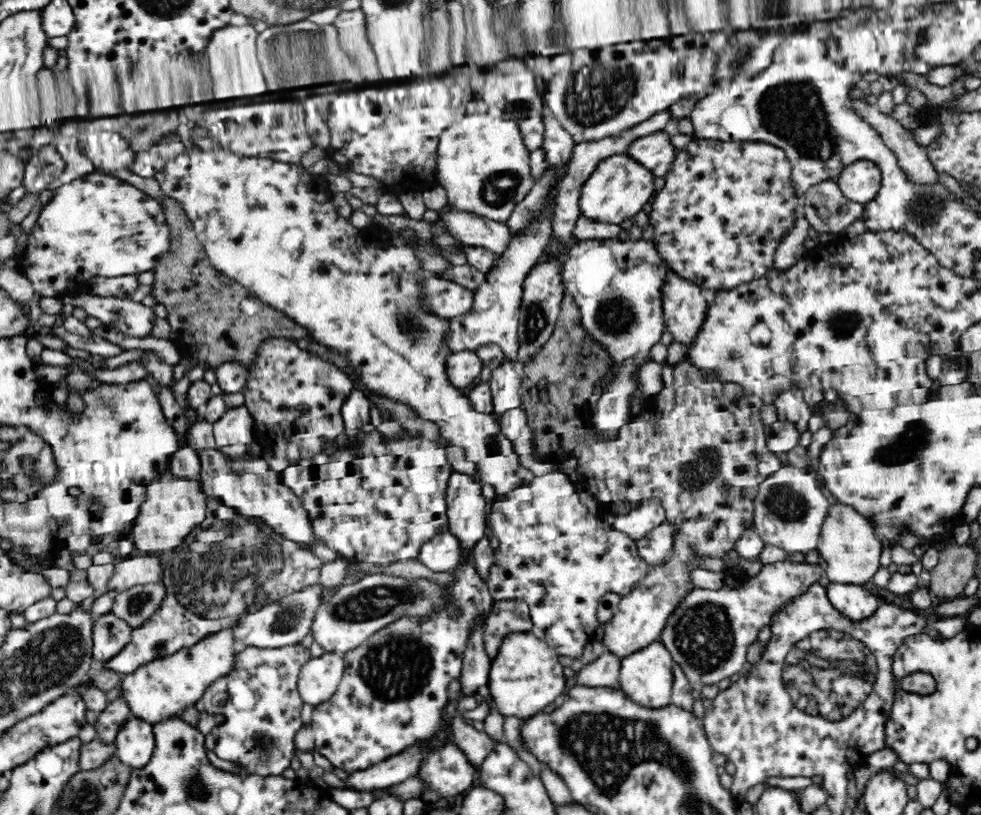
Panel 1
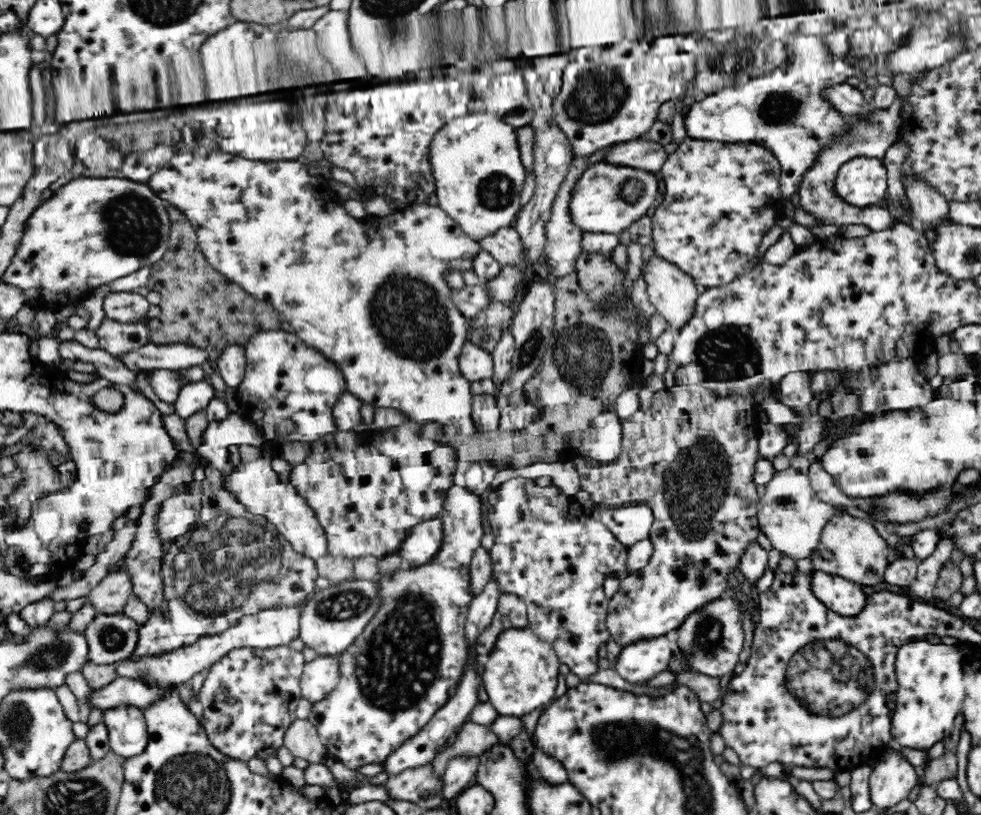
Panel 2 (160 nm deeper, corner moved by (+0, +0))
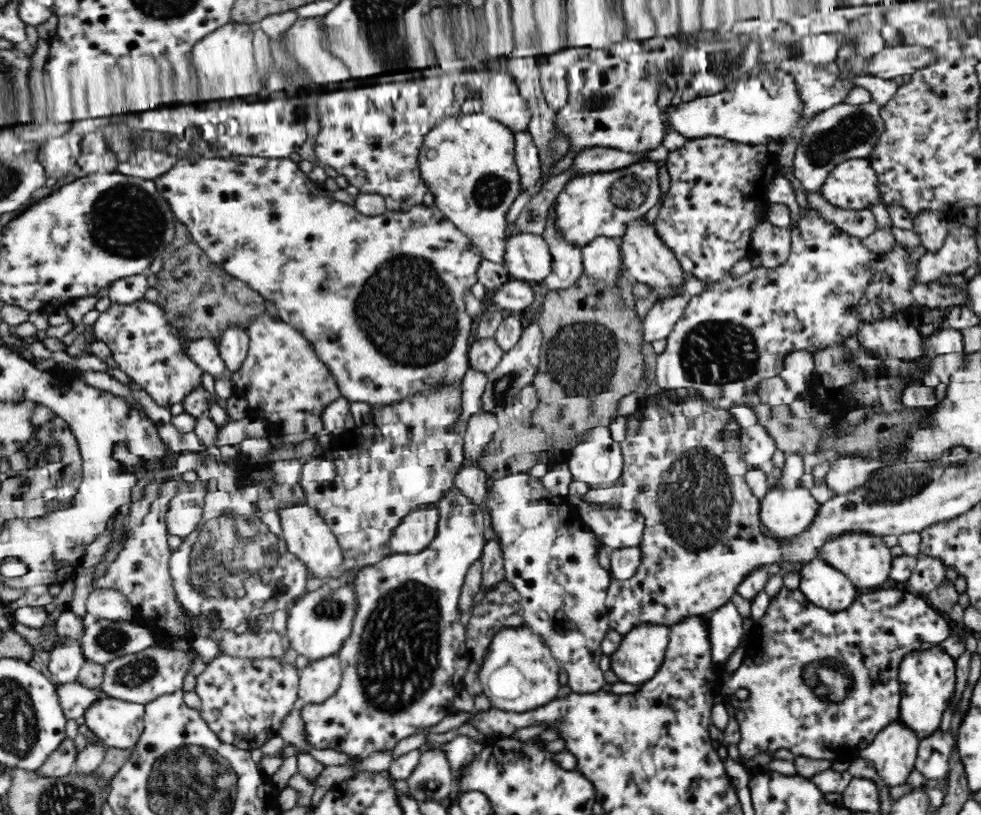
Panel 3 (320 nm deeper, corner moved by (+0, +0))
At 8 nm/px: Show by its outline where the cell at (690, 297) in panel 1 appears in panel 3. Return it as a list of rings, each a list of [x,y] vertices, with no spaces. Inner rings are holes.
[[[646,216],[628,222],[624,234],[618,239],[621,259],[625,270],[634,276],[636,283],[649,288],[653,300],[662,300],[670,296],[681,296],[678,292],[672,291],[672,286],[682,282],[682,270],[678,257],[669,249],[669,246],[659,237],[657,228],[653,221]]]

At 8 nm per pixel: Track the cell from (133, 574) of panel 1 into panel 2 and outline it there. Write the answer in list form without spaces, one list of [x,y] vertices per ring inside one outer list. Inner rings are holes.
[[[119,565],[89,593],[88,602],[92,603],[97,615],[124,614],[124,608],[132,594],[129,575]]]

